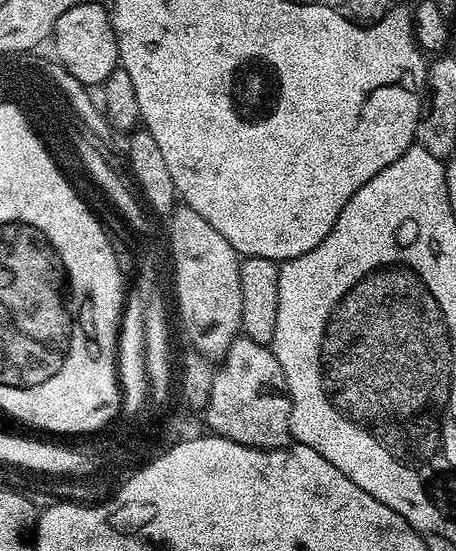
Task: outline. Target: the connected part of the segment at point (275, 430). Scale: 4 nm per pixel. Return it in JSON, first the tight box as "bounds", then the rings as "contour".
{"bounds":[204,336,291,450],"contour":[[[239,336],[221,359],[222,371],[215,373],[211,380],[210,396],[204,407],[204,422],[217,437],[227,438],[258,450],[277,450],[291,441],[290,393],[286,387],[286,377],[280,368],[270,346],[256,344],[251,338]]]}

